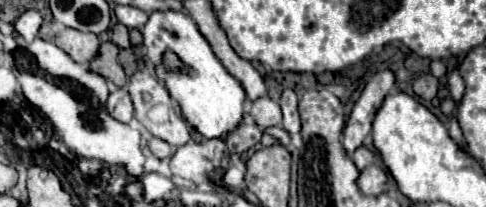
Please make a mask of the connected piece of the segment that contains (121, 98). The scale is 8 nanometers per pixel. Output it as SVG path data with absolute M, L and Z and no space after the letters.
M126 87L122 89L114 89L110 93L110 101L108 101L108 111L112 117L116 117L122 123L130 123L134 117L134 105L130 99L130 93Z

